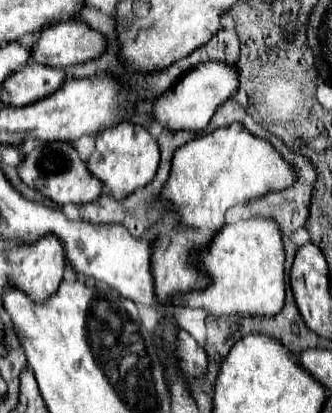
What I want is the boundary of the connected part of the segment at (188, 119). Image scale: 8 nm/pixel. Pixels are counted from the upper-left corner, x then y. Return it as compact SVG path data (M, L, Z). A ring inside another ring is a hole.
M205 62L193 68L189 74L185 74L177 86L167 90L163 96L159 96L159 102L153 102L153 120L161 124L165 130L203 130L207 128L209 120L215 114L215 108L221 106L225 100L231 98L231 94L239 86L239 74L223 62Z

